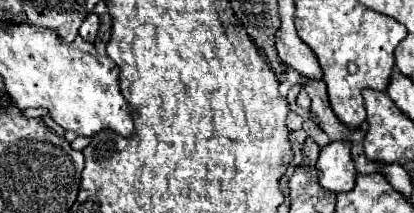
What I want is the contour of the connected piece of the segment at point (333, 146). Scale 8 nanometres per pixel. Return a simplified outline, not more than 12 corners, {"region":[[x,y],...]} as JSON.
{"region":[[348,141],[320,149],[320,185],[340,193],[354,189],[356,167]]}

